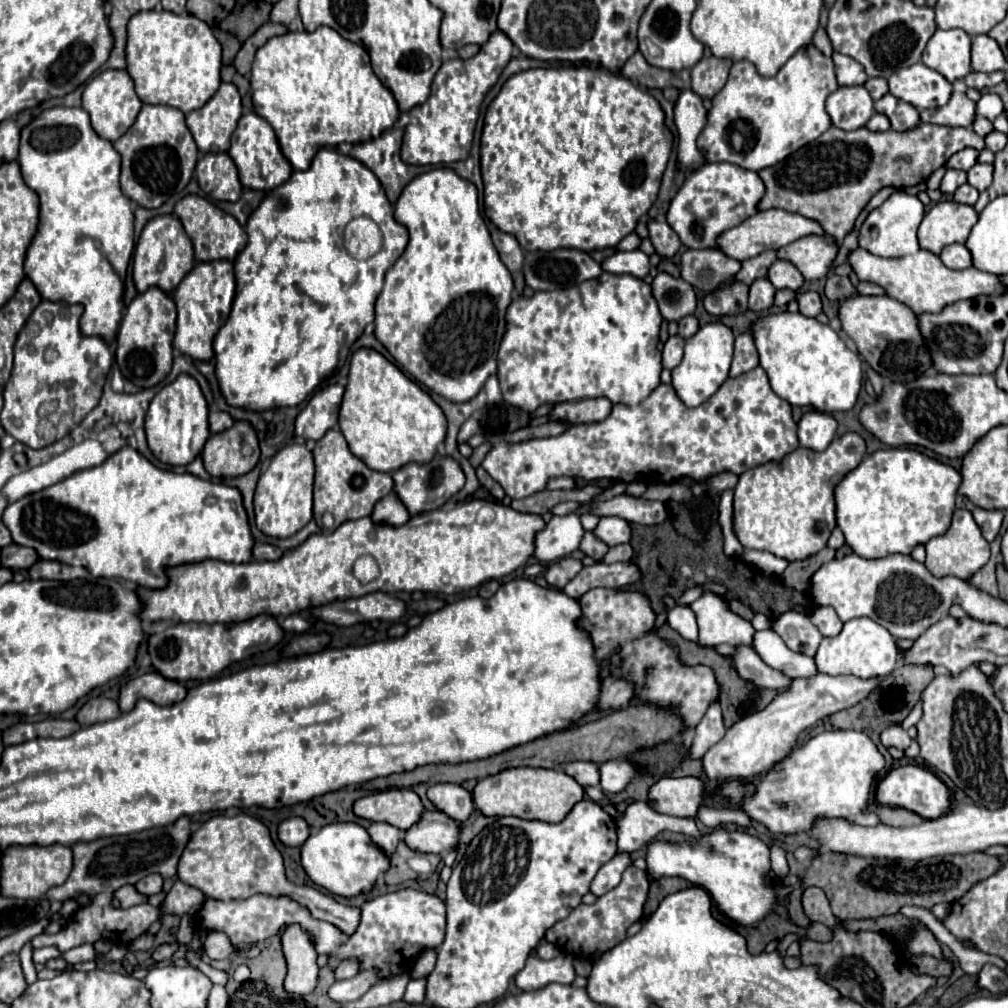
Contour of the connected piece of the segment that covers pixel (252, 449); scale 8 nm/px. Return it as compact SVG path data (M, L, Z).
M238 420L228 430L212 434L202 450L204 468L216 478L242 476L258 464L258 458L258 436L246 420Z

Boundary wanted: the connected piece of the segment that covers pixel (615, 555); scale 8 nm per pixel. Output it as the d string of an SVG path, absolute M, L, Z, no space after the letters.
M618 544L608 550L604 562L628 562L632 558L632 546L630 544Z

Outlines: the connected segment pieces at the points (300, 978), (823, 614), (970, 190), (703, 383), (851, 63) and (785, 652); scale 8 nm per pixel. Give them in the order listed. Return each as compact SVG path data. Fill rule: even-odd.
M290 924L284 928L280 938L288 966L284 988L294 996L304 996L316 988L320 974L320 966L316 962L318 952L312 942L312 934L300 924Z
M818 606L810 614L810 620L820 630L822 636L838 636L844 626L842 620L838 618L838 614L834 612L834 608L830 608L830 606Z
M962 184L962 188L958 188L958 192L954 192L954 200L960 204L974 206L974 202L978 200L978 190L970 184Z
M708 322L702 328L698 328L698 332L686 340L682 362L672 370L672 386L678 398L690 408L706 402L728 378L732 356L734 356L734 334L728 326L724 326L722 322Z
M834 52L832 60L834 60L834 68L836 68L840 86L856 86L856 84L864 84L868 80L868 74L864 72L862 64L858 64L854 58Z
M770 628L754 632L752 648L770 668L782 672L788 678L806 678L818 672L814 658L802 656L800 652L790 650L784 644L784 640Z

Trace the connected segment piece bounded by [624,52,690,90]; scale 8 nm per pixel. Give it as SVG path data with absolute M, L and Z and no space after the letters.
M636 52L624 64L624 76L644 88L666 88L666 86L674 86L678 90L690 88L690 70L672 72L672 70L650 66L640 52Z

